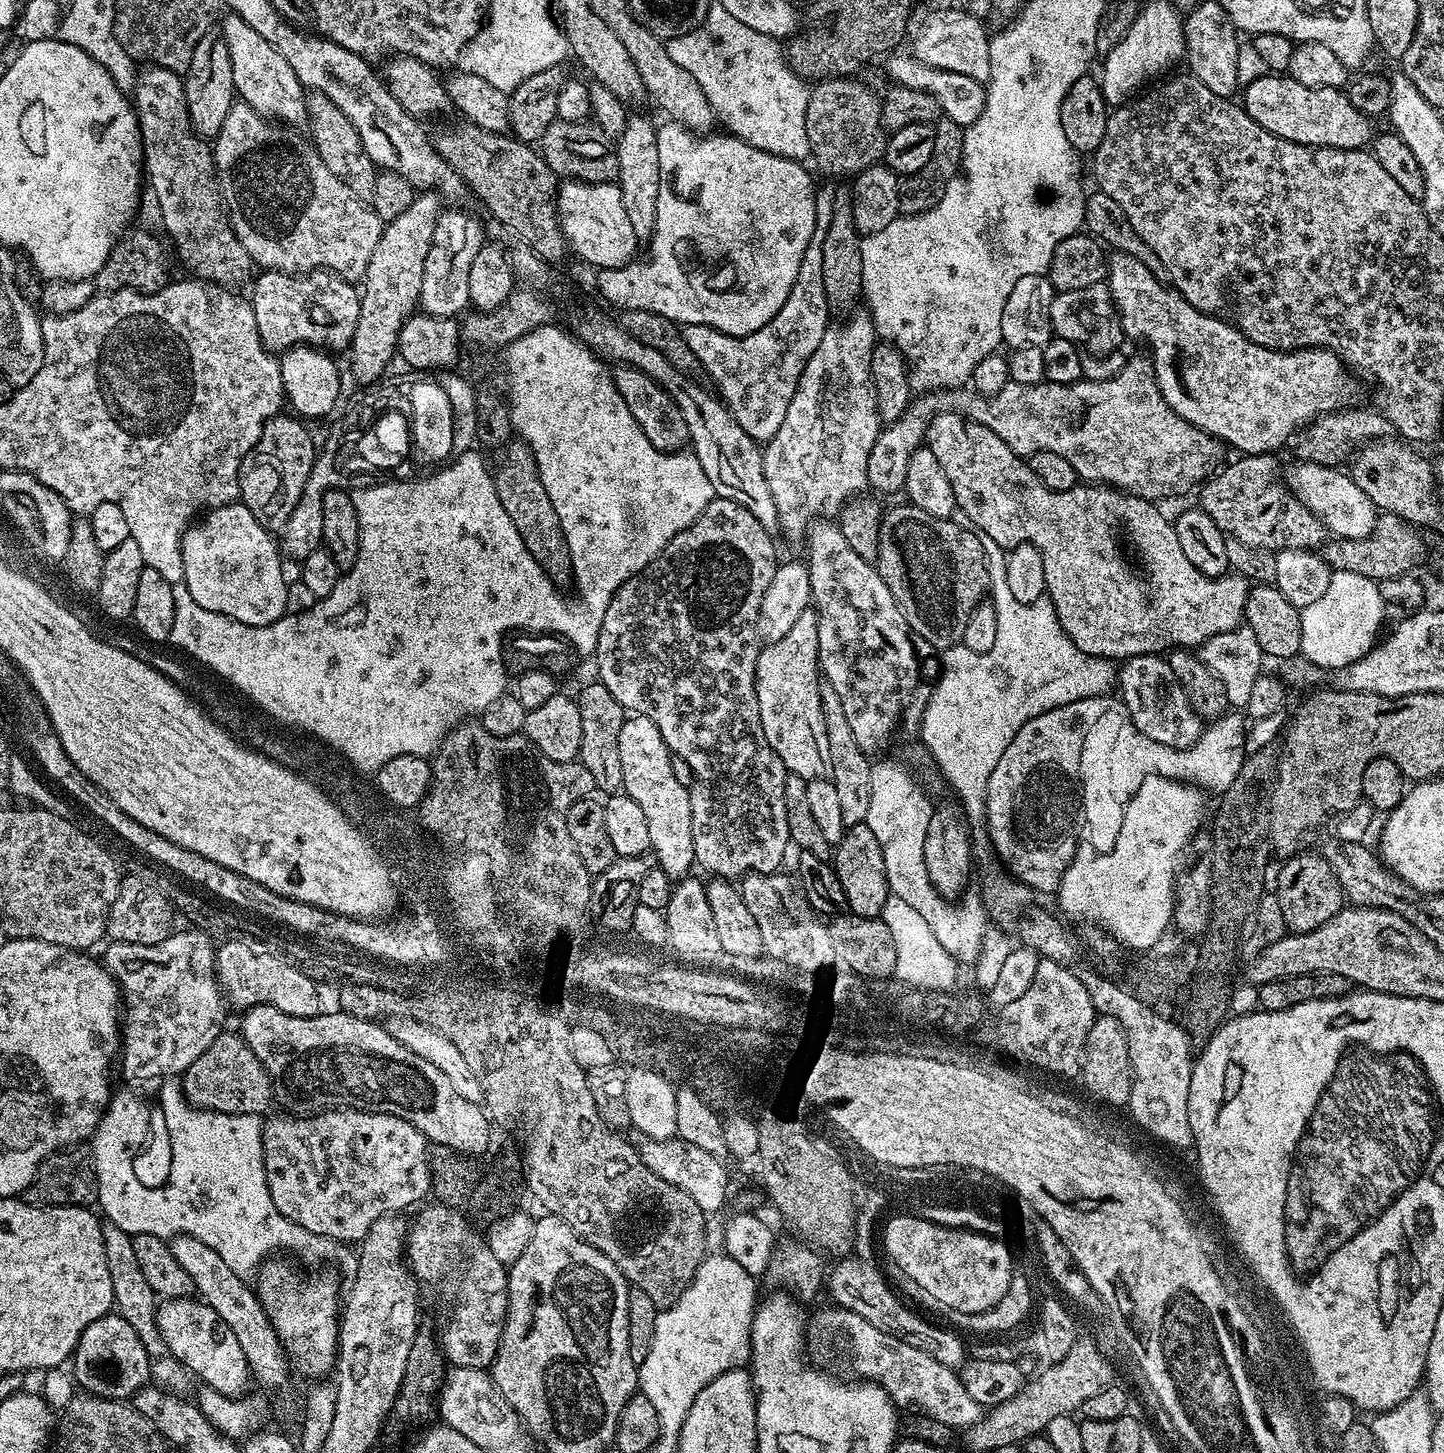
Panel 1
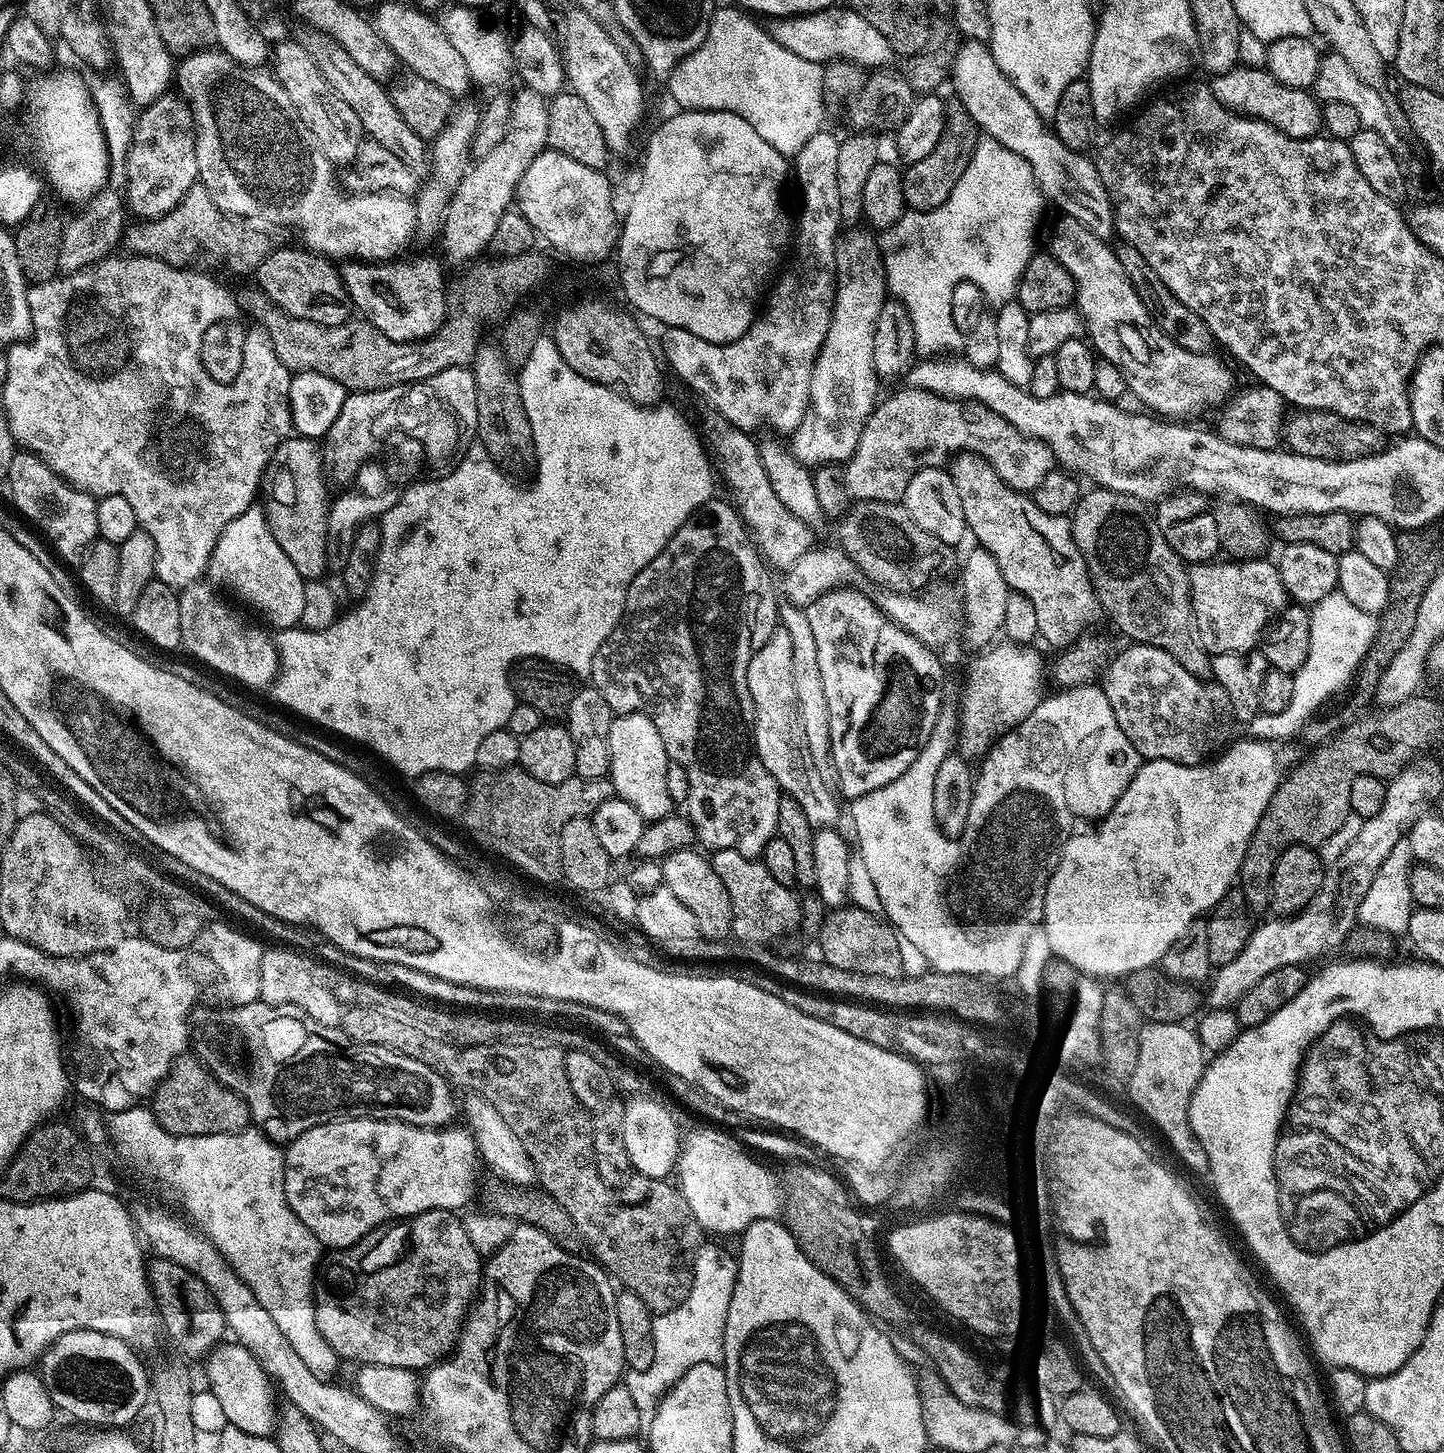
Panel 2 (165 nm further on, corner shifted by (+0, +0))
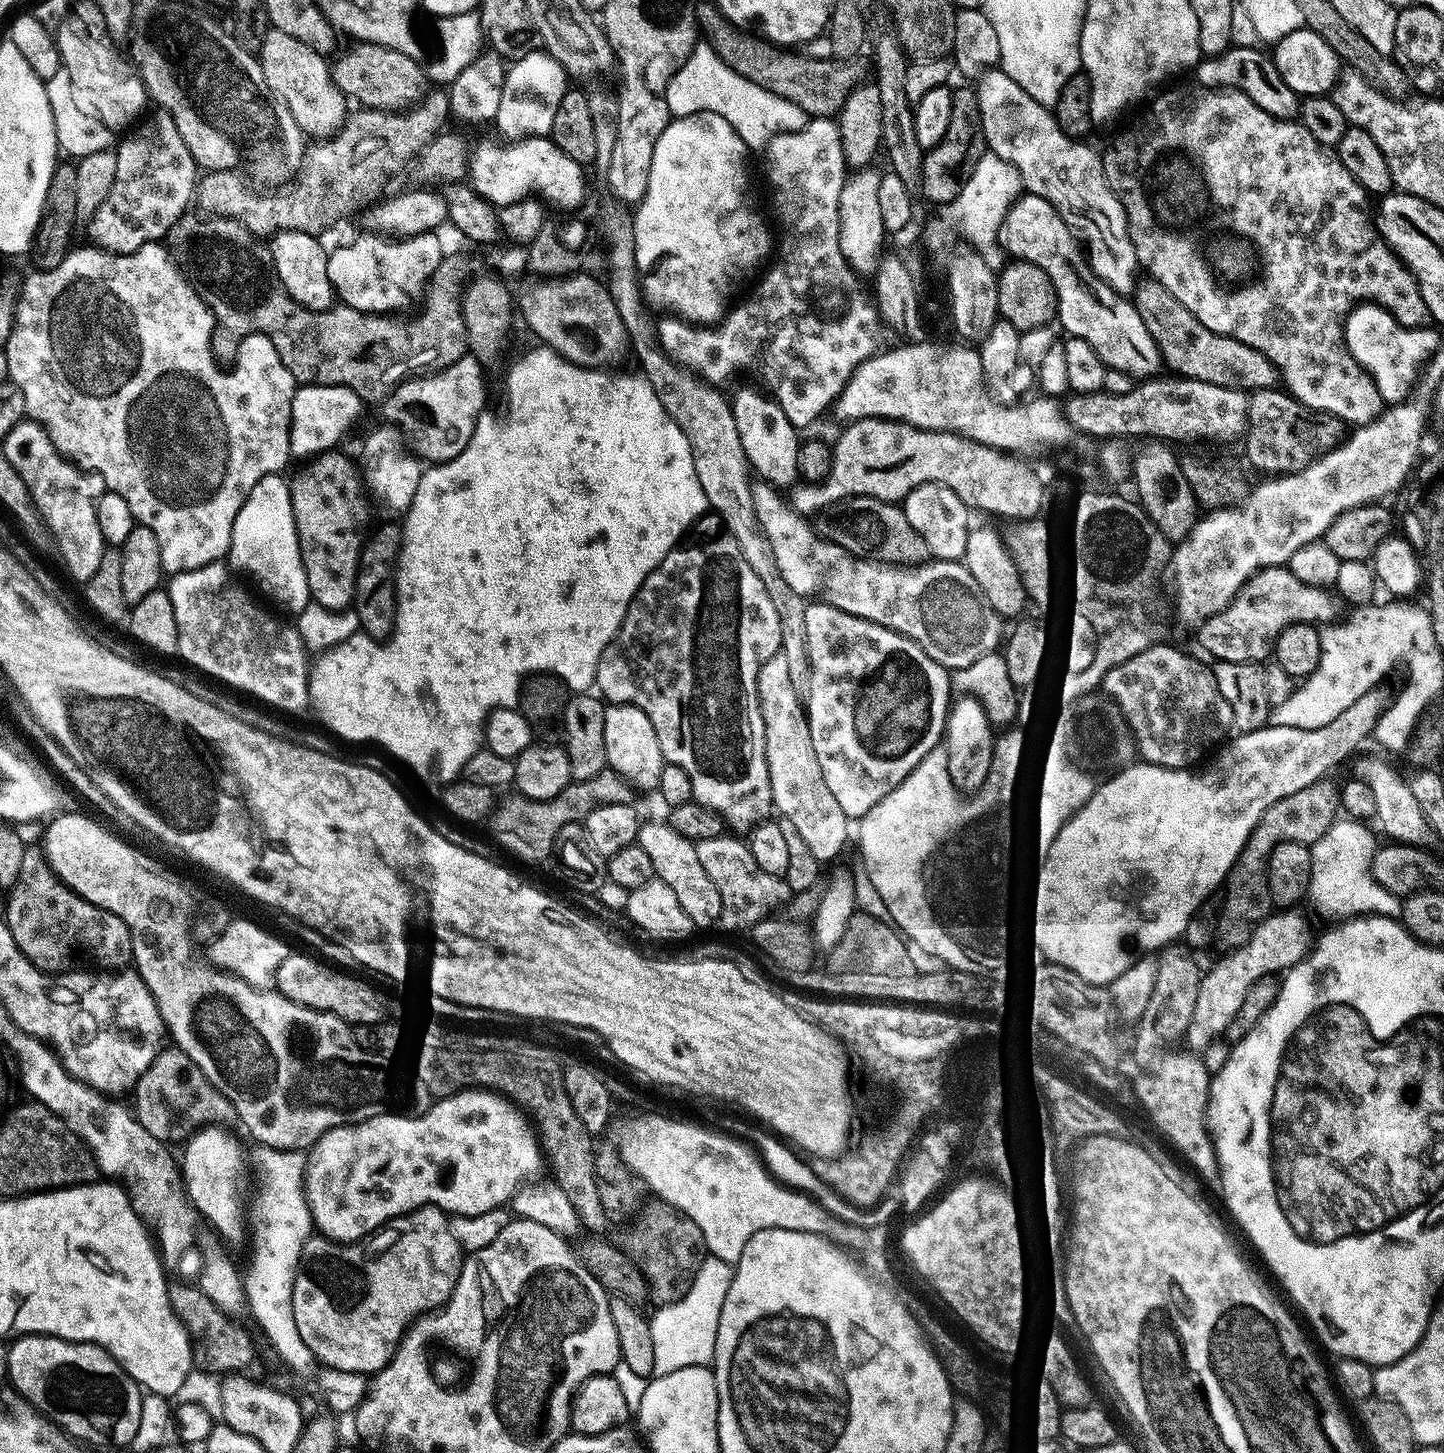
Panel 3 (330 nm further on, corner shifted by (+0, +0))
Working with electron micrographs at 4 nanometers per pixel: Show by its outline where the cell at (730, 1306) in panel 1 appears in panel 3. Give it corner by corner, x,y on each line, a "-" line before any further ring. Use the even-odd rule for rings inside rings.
705,1255
700,1269
686,1294
672,1304
661,1304
650,1316
650,1338
654,1338
654,1373
665,1376
682,1366
694,1366
698,1362
696,1348
692,1344
710,1346
718,1334
718,1314
722,1314
722,1302
726,1290
730,1290
733,1265
717,1259
714,1255

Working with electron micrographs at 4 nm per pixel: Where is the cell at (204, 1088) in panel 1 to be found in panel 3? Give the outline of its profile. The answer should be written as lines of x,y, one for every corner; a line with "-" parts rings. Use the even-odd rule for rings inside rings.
175,1046
165,1047
156,1053
154,1062
150,1062
142,1078
137,1079
135,1094
136,1121
146,1130
150,1130
154,1138
165,1142
184,1142
201,1128
232,1126
228,1124
237,1123
234,1106
230,1106
230,1102
210,1083
206,1074
202,1074
202,1070
194,1066
191,1058

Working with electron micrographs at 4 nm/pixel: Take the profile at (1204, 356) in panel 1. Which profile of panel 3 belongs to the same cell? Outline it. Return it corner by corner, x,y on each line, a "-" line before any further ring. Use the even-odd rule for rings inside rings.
1024,194
1014,201
1006,214
999,241
1001,249
1007,255
1009,252
1013,261
1032,263
1046,272
1050,282
1056,280
1056,284
1060,284
1056,304
1064,304
1064,320
1059,327
1068,336
1090,342
1109,369
1127,372
1133,378
1155,377
1159,373
1156,371
1162,368
1160,351
1150,330
1146,330
1146,322
1142,322
1135,303
1120,296
1092,272
1075,239
1074,232
1046,198

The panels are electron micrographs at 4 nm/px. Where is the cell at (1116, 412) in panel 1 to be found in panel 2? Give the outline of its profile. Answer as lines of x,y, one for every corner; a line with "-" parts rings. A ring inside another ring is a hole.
904,386
901,392
885,400
883,397
873,408
862,430
862,438
858,438
858,446
846,462
846,486
853,501
877,500
887,504
903,501
906,486
918,467
916,452
924,452
927,448
974,452
988,460
1010,487
1029,494
1042,482
1050,470
1048,463
1054,460
1051,449
1043,441
1024,435
1006,418
976,400
952,400
930,390

